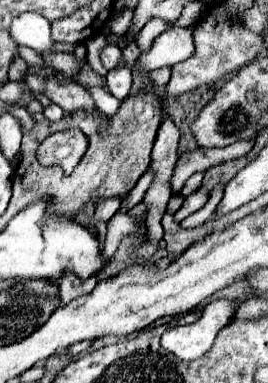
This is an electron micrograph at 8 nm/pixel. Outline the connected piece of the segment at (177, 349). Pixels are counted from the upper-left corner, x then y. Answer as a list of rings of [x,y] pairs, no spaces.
[[[219,298],[203,308],[201,320],[167,329],[160,340],[163,350],[191,362],[211,350],[219,330],[235,316],[235,302]]]

